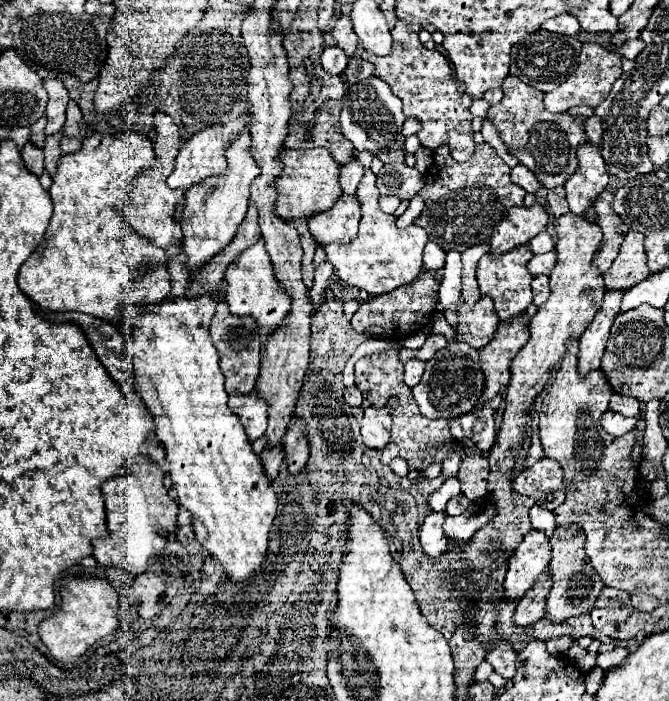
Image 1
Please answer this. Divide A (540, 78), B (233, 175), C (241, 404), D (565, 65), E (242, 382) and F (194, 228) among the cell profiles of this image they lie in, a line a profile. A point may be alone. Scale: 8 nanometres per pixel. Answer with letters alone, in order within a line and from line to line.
A D
B F
C
E

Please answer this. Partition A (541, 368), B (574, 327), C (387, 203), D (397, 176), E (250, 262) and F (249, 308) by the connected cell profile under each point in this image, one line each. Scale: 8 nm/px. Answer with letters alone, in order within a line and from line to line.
A B
C
D
E F

